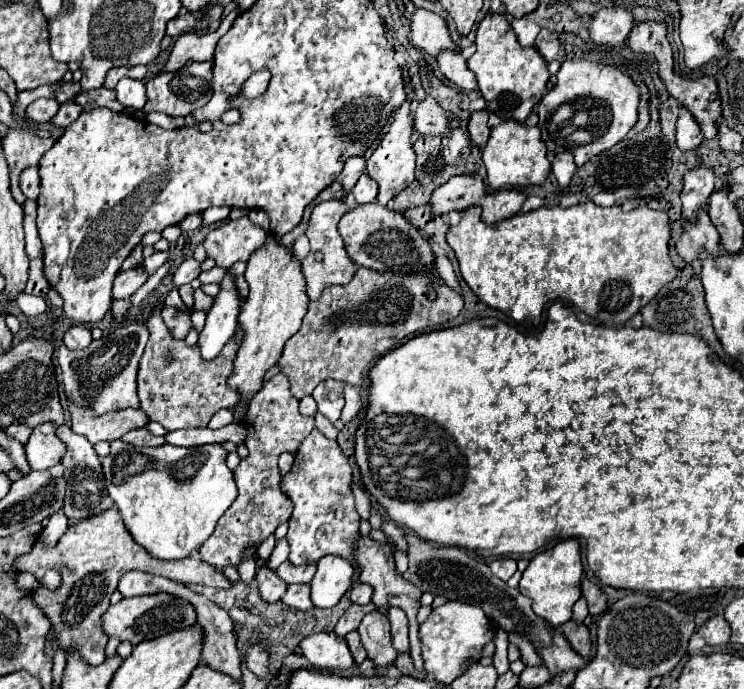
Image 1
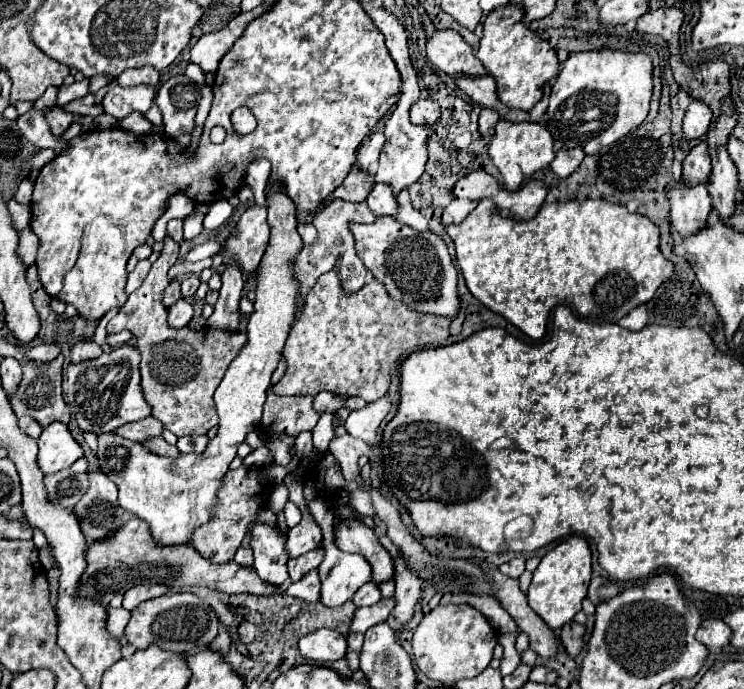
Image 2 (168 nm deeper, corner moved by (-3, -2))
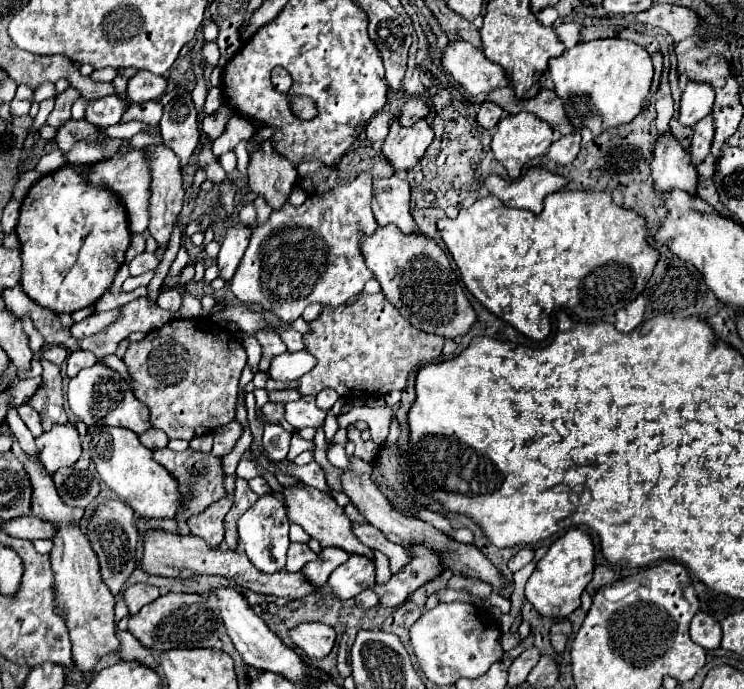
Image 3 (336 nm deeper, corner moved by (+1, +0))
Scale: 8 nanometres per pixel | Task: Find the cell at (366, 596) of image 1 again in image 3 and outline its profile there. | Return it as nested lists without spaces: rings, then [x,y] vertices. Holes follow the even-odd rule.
[[[365,589],[365,591],[361,591],[361,593],[355,597],[355,603],[357,603],[361,609],[371,609],[371,607],[377,607],[379,597],[375,595],[373,589]]]

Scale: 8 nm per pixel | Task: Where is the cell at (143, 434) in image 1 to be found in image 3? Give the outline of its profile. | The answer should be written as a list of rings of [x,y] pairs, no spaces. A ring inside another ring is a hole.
[[[155,449],[153,451],[153,459],[157,463],[161,463],[171,475],[175,475],[175,479],[179,481],[179,489],[183,491],[185,499],[189,499],[187,507],[177,515],[177,519],[187,521],[187,517],[201,513],[207,505],[211,505],[213,501],[217,501],[219,497],[225,495],[223,489],[223,471],[221,471],[221,459],[215,457],[213,453],[201,453],[201,451],[183,451],[183,453],[175,453],[171,449]]]

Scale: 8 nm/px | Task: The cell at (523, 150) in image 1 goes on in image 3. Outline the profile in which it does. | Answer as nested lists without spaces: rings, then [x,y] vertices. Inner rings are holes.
[[[519,113],[519,115],[507,115],[497,123],[497,131],[491,141],[491,151],[495,159],[507,169],[511,179],[517,179],[521,175],[521,169],[525,163],[529,163],[535,157],[541,157],[549,145],[551,145],[551,127],[541,121],[539,117],[533,117],[531,113]]]

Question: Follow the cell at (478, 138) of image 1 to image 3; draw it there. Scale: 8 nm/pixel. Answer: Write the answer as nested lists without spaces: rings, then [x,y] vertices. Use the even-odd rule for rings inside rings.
[[[491,101],[481,103],[481,109],[477,113],[477,121],[483,129],[493,129],[501,117],[503,117],[503,109],[499,105],[495,105]]]

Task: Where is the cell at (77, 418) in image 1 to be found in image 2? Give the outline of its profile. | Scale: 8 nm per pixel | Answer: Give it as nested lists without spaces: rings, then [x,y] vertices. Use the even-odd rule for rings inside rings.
[[[149,417],[149,419],[137,421],[137,423],[127,423],[125,427],[119,427],[115,433],[125,439],[131,439],[135,443],[145,443],[147,439],[159,437],[163,433],[163,425],[155,417]]]

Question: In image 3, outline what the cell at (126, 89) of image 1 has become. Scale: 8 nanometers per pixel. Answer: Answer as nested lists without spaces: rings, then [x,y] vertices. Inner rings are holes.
[[[109,95],[109,97],[89,101],[85,111],[85,121],[103,127],[117,125],[123,113],[125,113],[125,99],[119,95]]]

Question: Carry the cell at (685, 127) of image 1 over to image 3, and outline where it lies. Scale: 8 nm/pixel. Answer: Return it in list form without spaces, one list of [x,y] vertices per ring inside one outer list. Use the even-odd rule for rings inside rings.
[[[689,81],[681,95],[681,111],[679,111],[681,125],[693,127],[697,125],[697,121],[705,119],[711,113],[713,99],[715,99],[715,93],[709,85]]]

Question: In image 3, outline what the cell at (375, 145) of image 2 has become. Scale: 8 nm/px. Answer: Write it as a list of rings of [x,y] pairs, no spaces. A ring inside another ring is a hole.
[[[385,109],[385,111],[379,111],[377,115],[371,117],[367,129],[365,129],[365,135],[367,135],[367,141],[373,143],[375,147],[381,147],[387,133],[389,133],[389,121],[391,121],[391,113]]]

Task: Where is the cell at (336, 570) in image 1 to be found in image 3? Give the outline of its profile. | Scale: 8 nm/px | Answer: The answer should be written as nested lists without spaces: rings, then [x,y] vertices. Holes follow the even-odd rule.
[[[351,555],[329,575],[329,587],[335,597],[351,599],[363,589],[375,587],[375,563],[361,555]]]

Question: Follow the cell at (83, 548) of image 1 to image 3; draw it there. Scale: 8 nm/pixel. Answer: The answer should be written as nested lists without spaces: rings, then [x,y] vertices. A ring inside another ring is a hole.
[[[149,529],[143,537],[143,551],[141,557],[137,557],[137,567],[141,567],[149,575],[161,575],[169,579],[187,579],[195,575],[219,575],[227,579],[235,579],[239,589],[249,589],[261,595],[275,595],[275,597],[289,597],[299,599],[309,593],[315,593],[317,589],[309,585],[301,573],[287,573],[279,571],[273,575],[261,573],[247,557],[239,551],[221,551],[221,549],[209,549],[203,539],[195,535],[179,535],[169,533],[163,529]]]

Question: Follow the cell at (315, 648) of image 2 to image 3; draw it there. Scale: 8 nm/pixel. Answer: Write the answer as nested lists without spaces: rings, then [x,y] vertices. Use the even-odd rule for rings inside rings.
[[[301,623],[289,631],[289,637],[311,659],[323,659],[335,645],[335,631],[325,623]]]

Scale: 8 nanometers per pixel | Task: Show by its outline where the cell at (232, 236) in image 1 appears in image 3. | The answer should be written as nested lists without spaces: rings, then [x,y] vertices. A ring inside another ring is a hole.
[[[257,197],[257,199],[253,201],[253,207],[255,207],[255,211],[257,211],[257,219],[255,219],[255,223],[253,223],[253,225],[249,225],[251,229],[255,229],[255,227],[263,225],[263,223],[269,219],[271,211],[273,211],[273,209],[265,203],[265,199],[263,199],[263,197]]]

